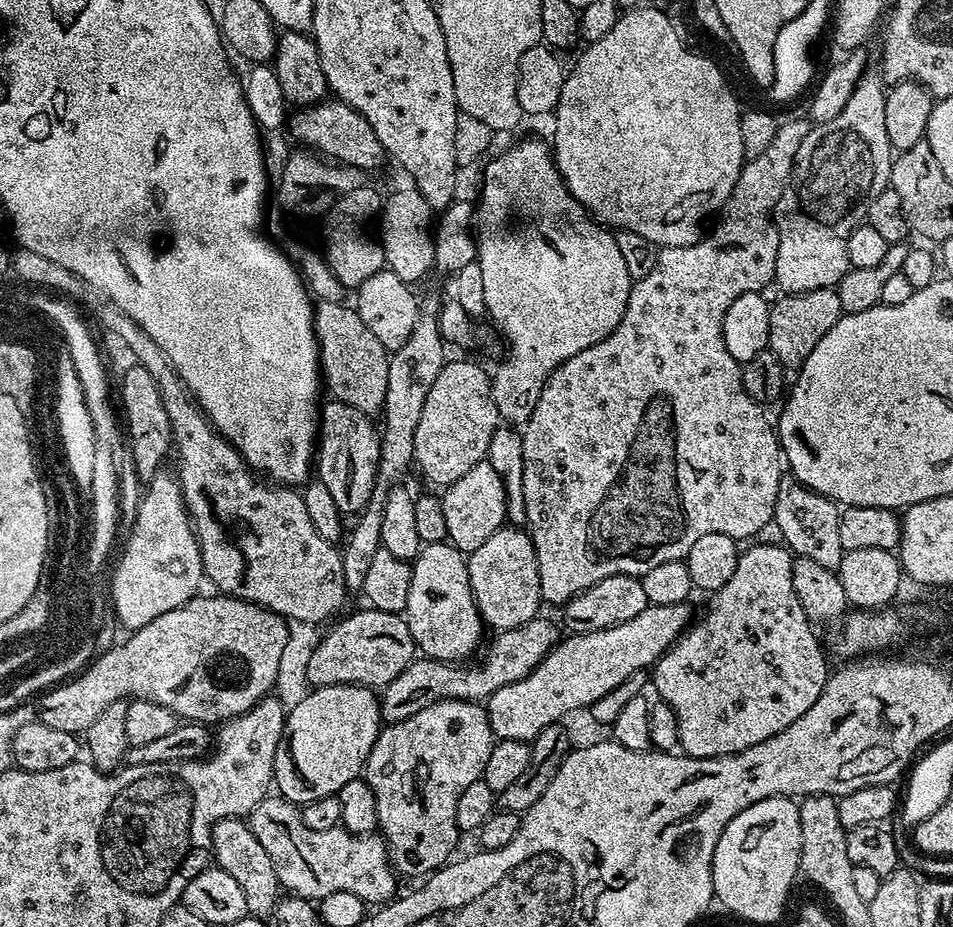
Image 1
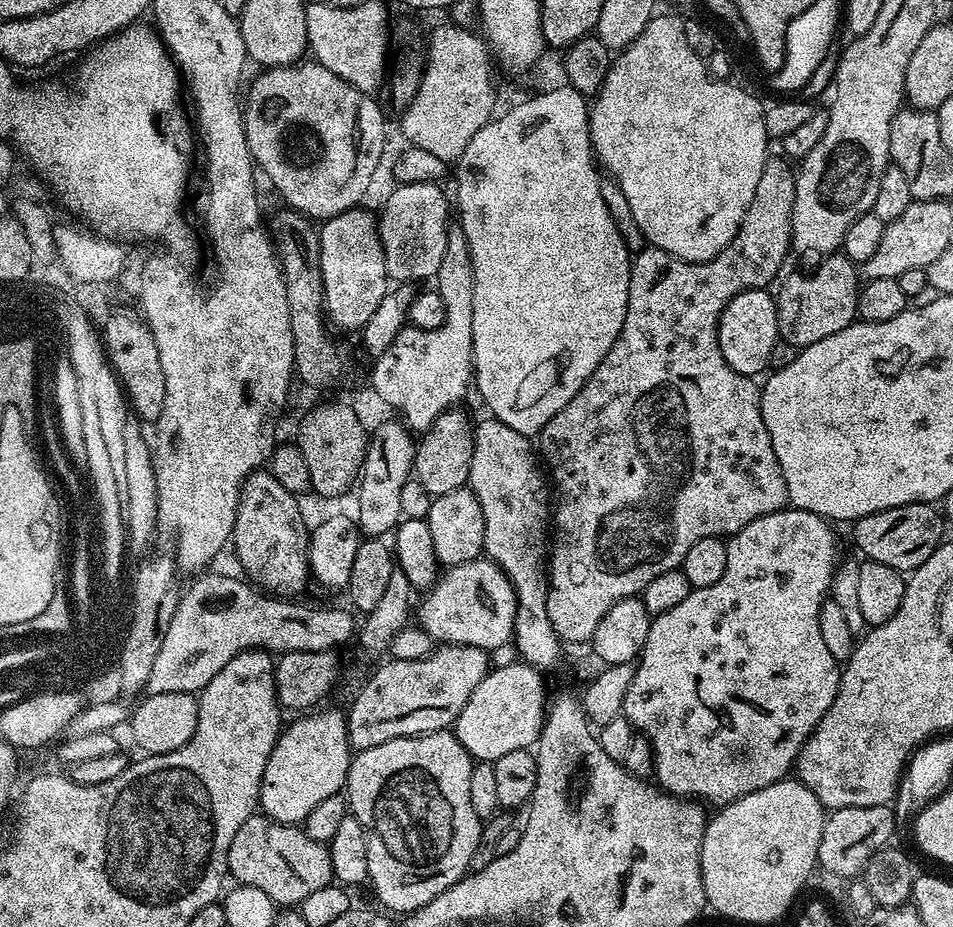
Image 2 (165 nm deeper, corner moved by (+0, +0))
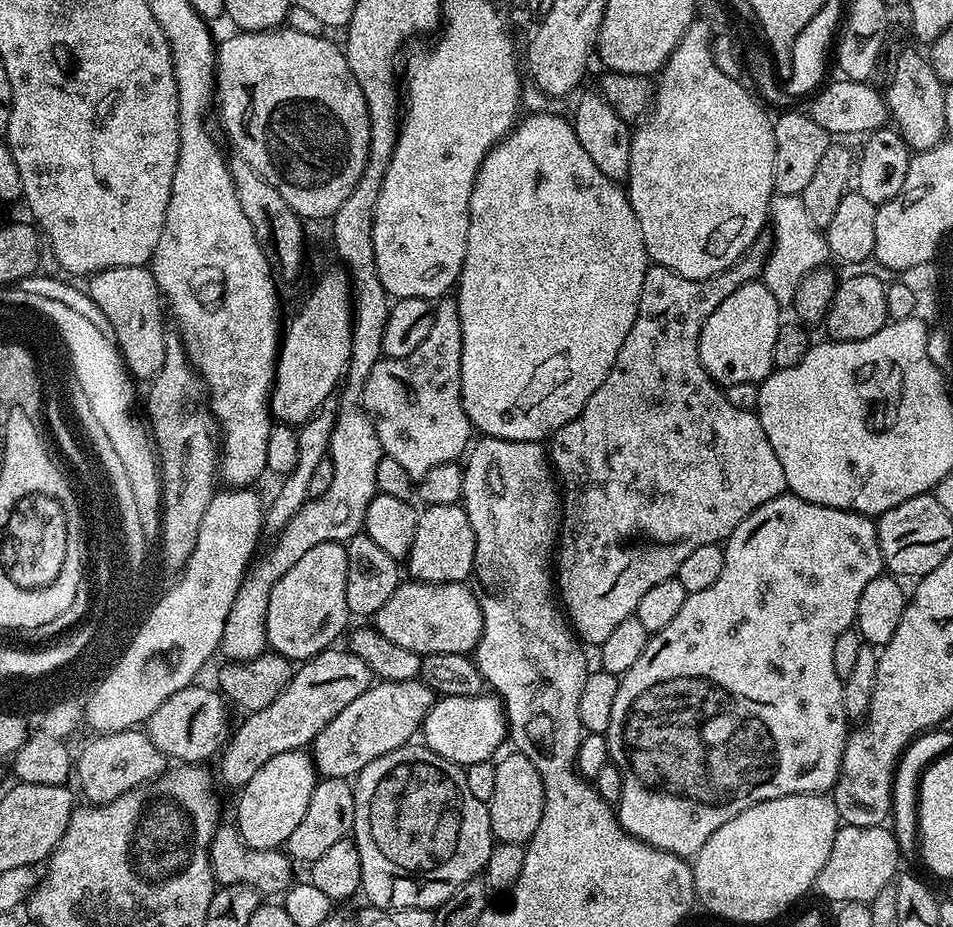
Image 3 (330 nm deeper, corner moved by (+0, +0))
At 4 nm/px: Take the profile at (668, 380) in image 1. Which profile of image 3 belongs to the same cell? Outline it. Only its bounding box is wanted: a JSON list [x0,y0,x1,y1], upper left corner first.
[550,234,788,645]

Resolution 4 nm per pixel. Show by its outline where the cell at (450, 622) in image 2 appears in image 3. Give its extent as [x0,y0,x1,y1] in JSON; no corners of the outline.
[374,582,484,656]

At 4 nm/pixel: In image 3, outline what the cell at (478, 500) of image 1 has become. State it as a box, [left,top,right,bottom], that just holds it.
[406,504,476,584]

